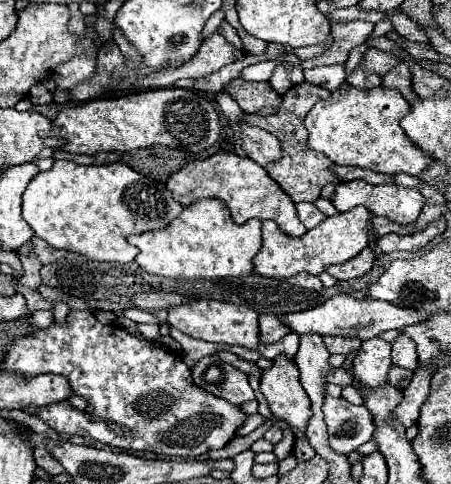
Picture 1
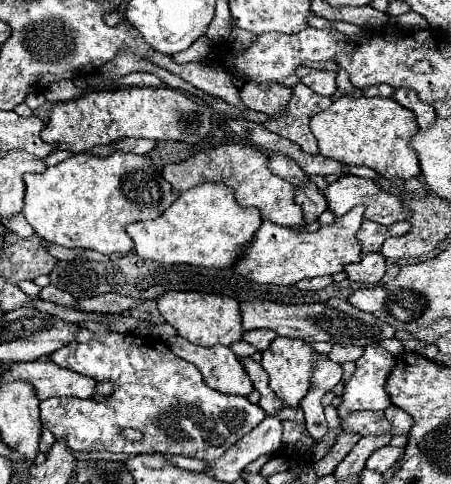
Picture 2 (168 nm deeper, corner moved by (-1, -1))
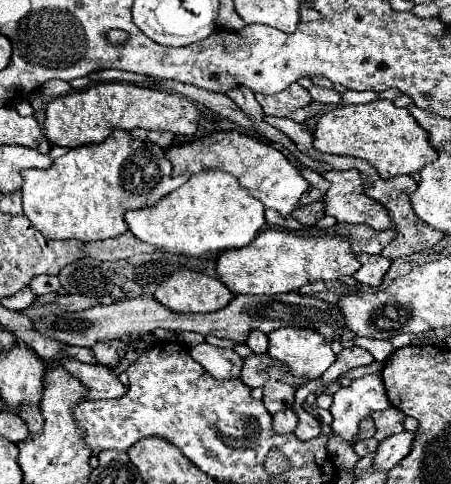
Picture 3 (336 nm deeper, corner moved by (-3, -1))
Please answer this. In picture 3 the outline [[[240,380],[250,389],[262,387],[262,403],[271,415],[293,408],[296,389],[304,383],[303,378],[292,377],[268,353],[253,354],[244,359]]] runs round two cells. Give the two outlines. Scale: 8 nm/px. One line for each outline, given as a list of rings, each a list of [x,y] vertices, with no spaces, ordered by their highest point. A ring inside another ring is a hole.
[[[268,353],[253,354],[245,358],[240,380],[250,389],[263,387],[264,383],[272,380],[291,384],[295,389],[304,383],[303,378],[292,377],[288,374],[286,367],[272,359]]]
[[[279,380],[267,381],[262,390],[263,398],[261,401],[271,415],[277,414],[281,410],[293,408],[296,389],[291,384]]]

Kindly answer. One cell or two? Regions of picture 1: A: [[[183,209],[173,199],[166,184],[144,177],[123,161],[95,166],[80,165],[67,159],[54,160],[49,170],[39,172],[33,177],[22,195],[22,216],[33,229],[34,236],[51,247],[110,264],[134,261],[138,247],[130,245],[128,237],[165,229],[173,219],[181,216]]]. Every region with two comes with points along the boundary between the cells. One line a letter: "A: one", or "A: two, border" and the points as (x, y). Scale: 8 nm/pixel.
A: one

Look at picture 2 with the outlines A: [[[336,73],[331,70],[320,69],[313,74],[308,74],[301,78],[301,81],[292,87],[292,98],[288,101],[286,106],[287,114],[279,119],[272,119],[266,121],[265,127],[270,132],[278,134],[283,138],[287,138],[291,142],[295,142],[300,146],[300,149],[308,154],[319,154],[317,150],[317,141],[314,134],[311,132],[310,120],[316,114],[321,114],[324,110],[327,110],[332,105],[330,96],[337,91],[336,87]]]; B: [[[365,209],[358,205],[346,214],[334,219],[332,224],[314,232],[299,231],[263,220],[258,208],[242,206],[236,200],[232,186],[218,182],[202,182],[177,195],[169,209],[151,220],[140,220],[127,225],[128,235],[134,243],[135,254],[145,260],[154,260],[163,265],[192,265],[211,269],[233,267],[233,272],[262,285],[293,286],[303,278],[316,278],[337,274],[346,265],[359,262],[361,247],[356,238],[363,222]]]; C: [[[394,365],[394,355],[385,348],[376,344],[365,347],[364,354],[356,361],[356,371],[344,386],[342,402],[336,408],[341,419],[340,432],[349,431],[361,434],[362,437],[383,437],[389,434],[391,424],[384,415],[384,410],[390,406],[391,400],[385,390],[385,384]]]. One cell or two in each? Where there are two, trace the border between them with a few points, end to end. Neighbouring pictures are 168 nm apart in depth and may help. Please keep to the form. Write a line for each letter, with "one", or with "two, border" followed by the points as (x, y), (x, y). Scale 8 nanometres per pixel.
A: two, border (300, 81), (316, 93), (329, 97)
B: two, border (263, 220), (251, 239), (240, 251), (233, 266)
C: two, border (383, 411), (355, 410), (341, 419)

